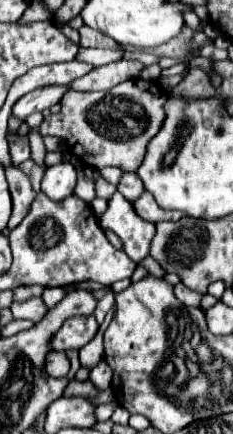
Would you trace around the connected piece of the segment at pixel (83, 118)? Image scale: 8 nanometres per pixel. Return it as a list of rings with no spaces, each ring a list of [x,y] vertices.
[[[129,79],[115,85],[111,91],[81,93],[67,89],[63,95],[63,107],[55,115],[47,115],[41,123],[41,135],[61,137],[71,153],[75,153],[83,165],[103,169],[119,167],[121,171],[137,171],[147,143],[163,127],[167,95],[157,81]]]

